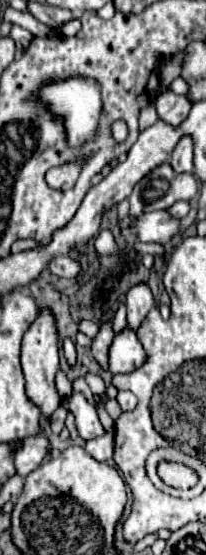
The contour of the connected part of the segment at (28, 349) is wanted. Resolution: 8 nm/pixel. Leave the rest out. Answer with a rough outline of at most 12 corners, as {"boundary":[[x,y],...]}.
{"boundary":[[41,309],[21,345],[27,397],[43,431],[59,407],[57,321]]}

